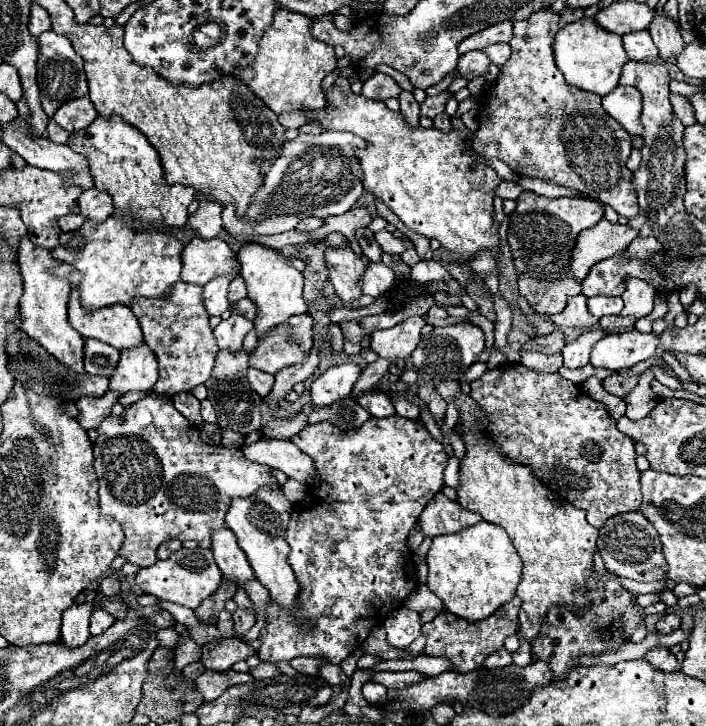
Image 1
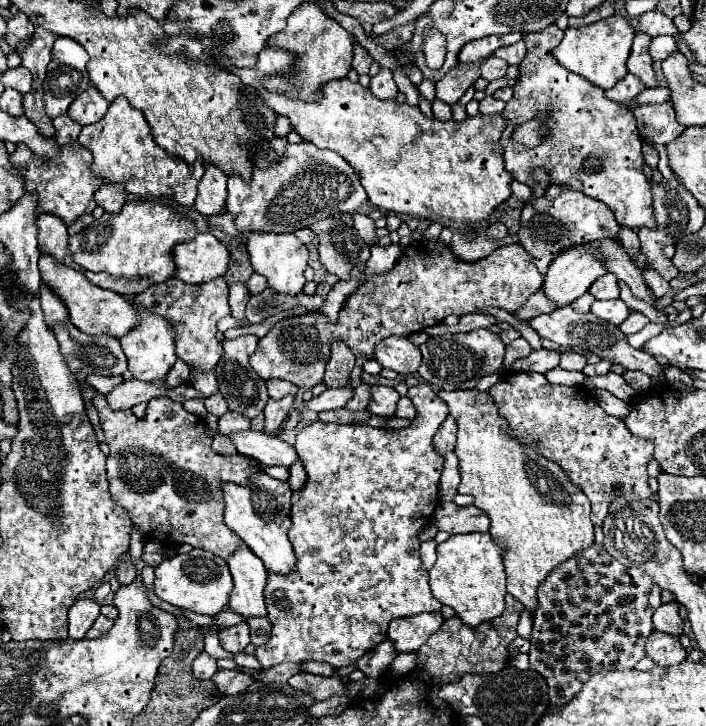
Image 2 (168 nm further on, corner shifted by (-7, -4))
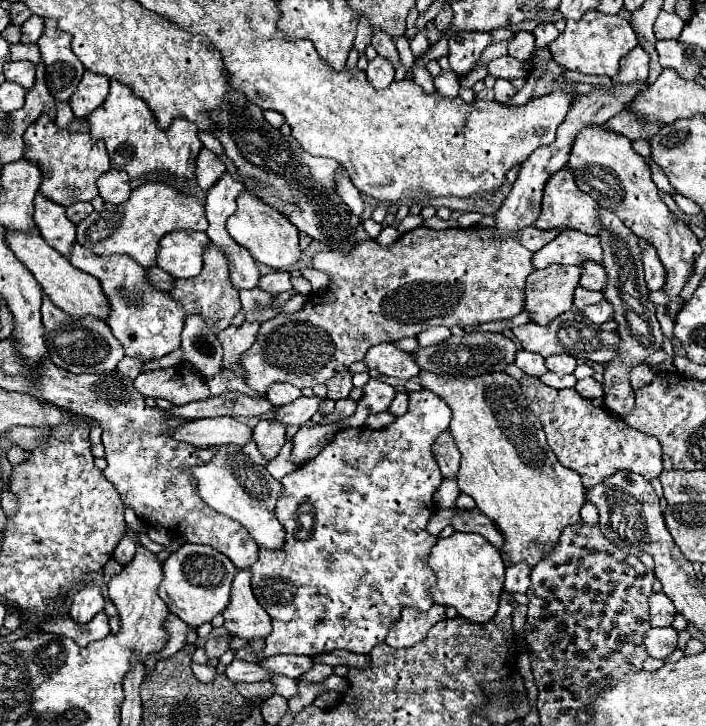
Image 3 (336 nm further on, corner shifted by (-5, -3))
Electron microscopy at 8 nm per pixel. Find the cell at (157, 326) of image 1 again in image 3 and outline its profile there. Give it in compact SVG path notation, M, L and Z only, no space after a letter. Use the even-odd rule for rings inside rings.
M213 242L205 248L203 272L191 280L177 280L169 294L183 304L187 314L201 314L207 322L211 322L211 326L215 326L217 332L227 328L233 316L241 310L239 290L229 282L229 262L225 262L225 254L221 254Z

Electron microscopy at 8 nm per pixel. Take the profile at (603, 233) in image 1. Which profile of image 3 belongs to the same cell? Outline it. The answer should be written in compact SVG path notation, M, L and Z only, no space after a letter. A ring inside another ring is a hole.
M553 264L543 270L535 270L529 274L525 282L525 312L529 312L531 322L539 326L547 326L551 320L555 320L559 314L571 310L573 306L573 290L579 286L579 276L581 276L581 266L563 266L563 264Z

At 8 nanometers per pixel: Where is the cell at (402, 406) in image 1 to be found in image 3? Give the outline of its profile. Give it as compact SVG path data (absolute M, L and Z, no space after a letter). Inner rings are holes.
M397 392L393 402L389 404L389 414L393 416L403 416L407 412L407 392Z

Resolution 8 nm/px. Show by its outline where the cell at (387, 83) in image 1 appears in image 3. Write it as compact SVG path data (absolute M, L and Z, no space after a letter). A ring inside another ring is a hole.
M381 56L369 60L369 66L365 72L367 72L367 78L373 88L387 88L389 82L393 82L393 78L395 78L395 70L393 70L391 62L385 62L385 58L381 58Z

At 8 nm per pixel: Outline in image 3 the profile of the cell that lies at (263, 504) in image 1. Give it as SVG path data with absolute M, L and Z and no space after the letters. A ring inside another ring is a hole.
M215 446L215 456L201 464L201 466L193 466L191 472L197 478L197 488L199 488L199 496L217 512L227 514L229 518L241 522L247 532L251 534L251 538L265 548L281 548L283 546L283 538L285 538L285 530L279 524L277 516L275 516L275 502L281 494L281 482L275 480L263 464L253 464L245 458L249 458L241 446Z

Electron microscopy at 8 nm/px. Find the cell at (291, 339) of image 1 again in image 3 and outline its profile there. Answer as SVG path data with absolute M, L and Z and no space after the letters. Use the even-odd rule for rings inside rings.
M633 82L633 86L613 84L611 88L607 88L607 86L597 86L597 88L591 90L589 94L577 96L575 102L573 102L573 106L571 106L571 110L569 110L569 114L567 114L567 118L565 118L565 122L557 128L557 140L555 140L551 146L537 148L537 150L521 164L519 176L517 176L517 180L513 182L513 190L511 190L509 196L505 198L501 210L495 214L495 226L493 226L493 228L473 226L471 230L469 230L469 228L467 228L467 230L463 230L463 228L431 230L431 228L421 226L421 228L415 228L415 230L405 232L405 234L403 234L395 244L391 244L391 246L381 246L381 244L377 244L377 242L373 242L373 240L367 240L367 242L359 242L347 256L343 256L339 250L325 250L325 252L315 254L313 260L311 260L311 262L313 262L313 268L329 274L329 280L331 280L329 286L323 288L323 290L311 292L311 294L307 296L307 302L305 302L303 310L293 312L293 314L279 314L279 316L275 316L275 318L271 318L271 320L267 320L267 322L261 324L261 328L259 328L259 332L257 332L257 338L255 338L255 344L253 344L245 354L241 354L241 366L243 366L243 370L245 370L245 384L247 384L249 388L253 388L255 392L259 392L259 394L265 394L267 388L269 388L273 382L289 382L289 384L293 384L293 386L297 386L297 388L313 388L313 386L317 386L317 384L325 384L335 372L347 370L353 362L363 360L365 352L367 352L371 346L375 346L375 344L395 342L395 340L401 340L401 338L415 338L419 332L423 332L423 330L427 330L427 328L431 328L431 326L447 326L447 328L451 328L451 326L461 326L461 328L467 328L467 326L485 324L485 322L493 322L493 320L507 320L507 318L513 318L513 316L517 316L519 312L523 312L523 304L525 304L525 302L523 302L523 300L525 300L525 292L523 292L525 280L527 280L527 276L531 274L531 270L535 270L535 268L531 268L531 258L533 258L533 254L531 254L525 246L521 246L521 242L517 240L519 230L531 226L531 224L537 220L539 210L541 210L543 186L545 186L545 182L549 180L551 174L555 174L557 170L561 170L561 168L569 162L569 152L571 152L571 148L573 148L575 136L579 134L579 130L581 130L583 126L605 124L609 118L613 118L615 114L619 114L619 112L635 98L635 94L641 92L641 86L643 86L643 84L645 84L645 82Z

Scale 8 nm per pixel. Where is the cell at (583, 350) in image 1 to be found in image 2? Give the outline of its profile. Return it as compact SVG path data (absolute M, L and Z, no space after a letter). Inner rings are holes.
M567 351L567 353L561 355L559 365L567 371L581 371L587 365L587 357L581 355L581 353L575 353L575 351Z

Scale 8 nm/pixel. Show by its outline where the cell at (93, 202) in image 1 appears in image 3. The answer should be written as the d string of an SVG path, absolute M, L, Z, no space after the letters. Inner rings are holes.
M109 170L97 180L99 196L105 202L111 204L121 204L129 198L131 186L129 186L129 176L123 170Z

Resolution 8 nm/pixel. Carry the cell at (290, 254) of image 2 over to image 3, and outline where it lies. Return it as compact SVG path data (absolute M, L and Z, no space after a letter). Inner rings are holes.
M243 190L237 196L237 210L227 220L227 232L239 246L247 248L257 262L267 264L275 270L289 270L301 256L301 248L299 248L299 240L297 240L299 230L289 222L287 216L283 216L269 204L261 202L247 190Z

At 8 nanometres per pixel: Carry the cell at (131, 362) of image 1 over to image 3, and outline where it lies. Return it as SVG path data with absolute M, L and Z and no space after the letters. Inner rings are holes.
M73 242L71 246L69 260L75 268L95 276L101 282L103 294L107 296L111 308L105 322L109 324L113 336L123 344L127 356L147 362L179 348L179 334L183 330L185 310L175 298L171 298L169 292L161 292L153 288L153 284L149 284L149 280L145 278L147 268L133 262L133 258L129 258L127 254L97 258L97 254L85 250L85 246L77 242Z

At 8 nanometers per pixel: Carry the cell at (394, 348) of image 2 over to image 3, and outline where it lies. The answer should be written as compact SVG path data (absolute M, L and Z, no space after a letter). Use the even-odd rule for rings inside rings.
M377 344L369 348L363 360L369 368L379 370L379 374L383 376L409 380L419 374L419 366L413 360L413 356L409 352L395 348L393 344Z

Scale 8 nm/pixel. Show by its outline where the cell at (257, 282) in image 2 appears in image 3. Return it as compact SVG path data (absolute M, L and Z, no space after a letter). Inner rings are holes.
M271 272L267 276L261 276L259 288L265 290L265 292L271 292L271 294L287 292L287 290L293 288L291 286L291 276L289 276L289 272Z

